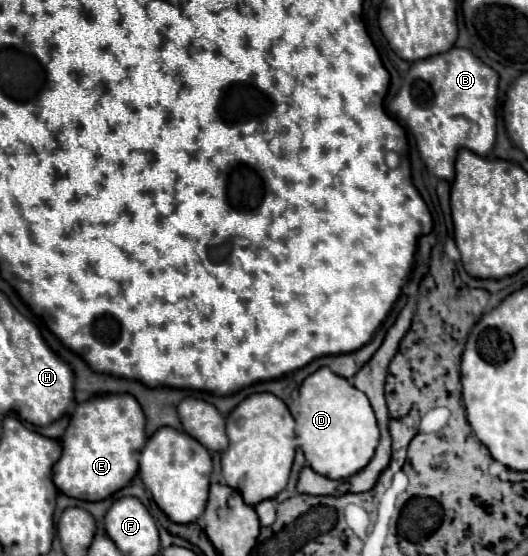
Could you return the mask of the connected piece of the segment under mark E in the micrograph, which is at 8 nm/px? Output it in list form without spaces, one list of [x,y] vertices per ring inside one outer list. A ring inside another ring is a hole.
[[[104,394],[78,404],[62,436],[62,456],[52,468],[60,492],[78,500],[104,500],[122,490],[138,472],[138,456],[146,444],[144,412],[130,394]]]

